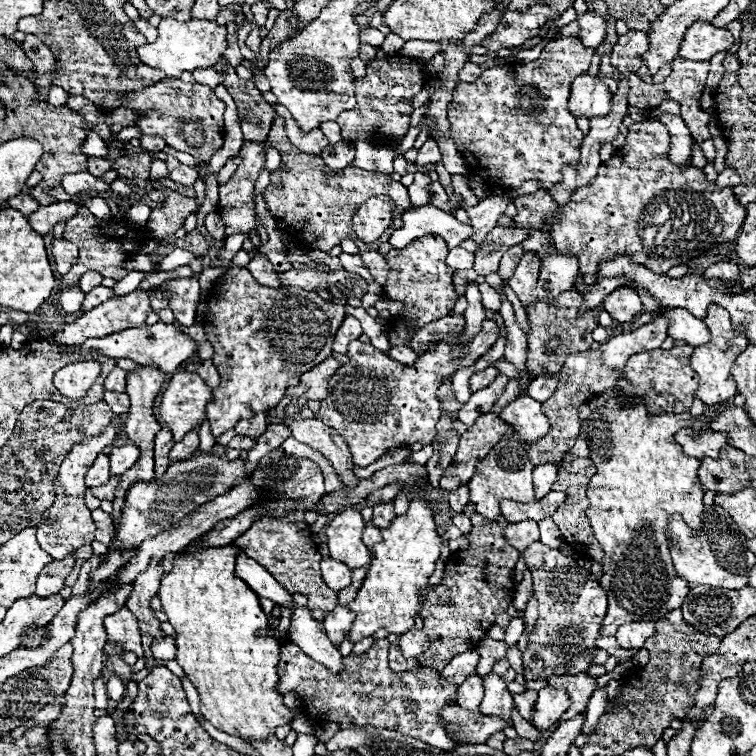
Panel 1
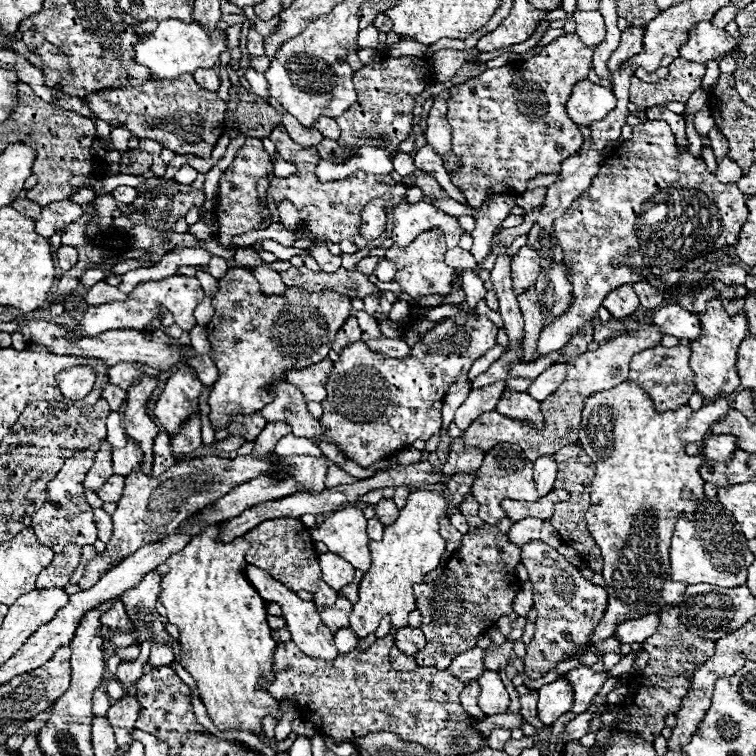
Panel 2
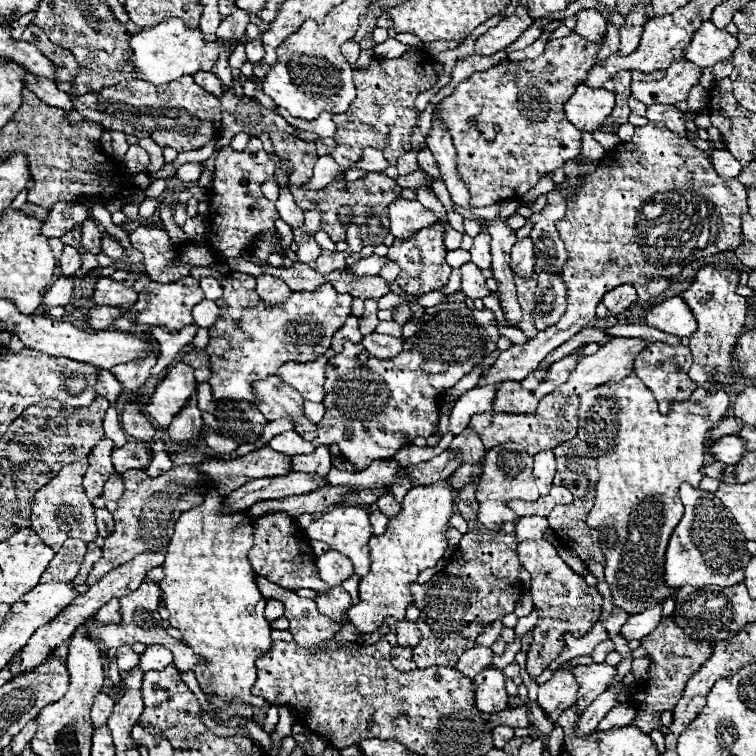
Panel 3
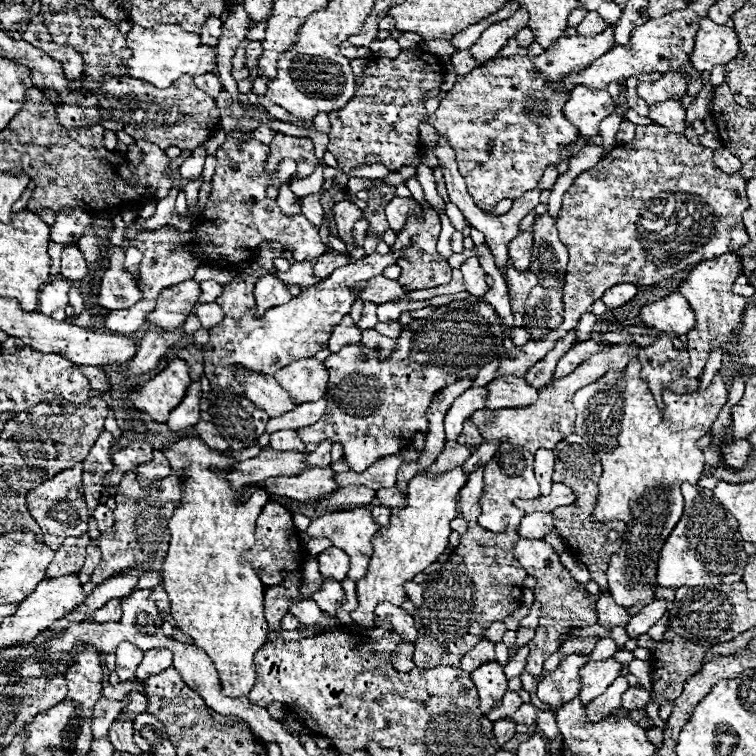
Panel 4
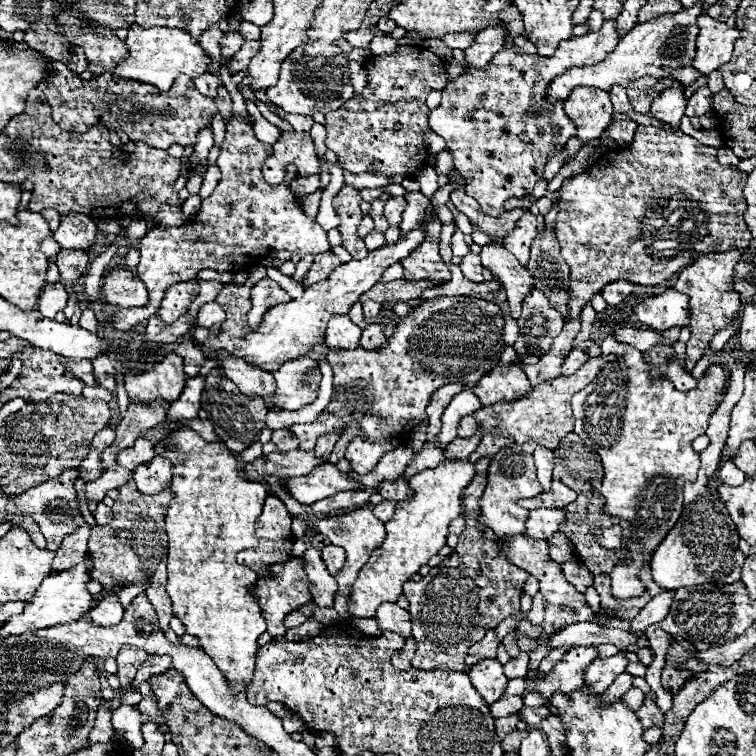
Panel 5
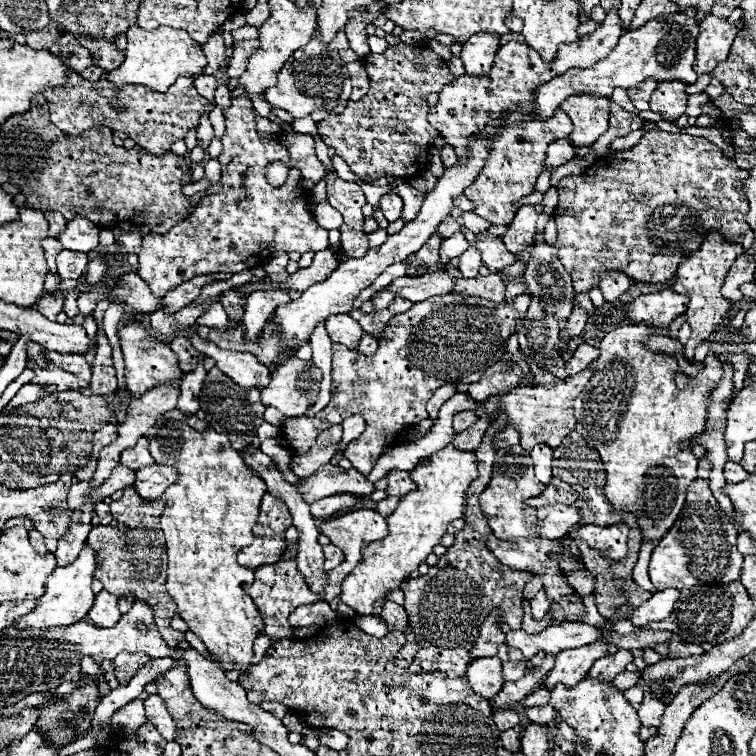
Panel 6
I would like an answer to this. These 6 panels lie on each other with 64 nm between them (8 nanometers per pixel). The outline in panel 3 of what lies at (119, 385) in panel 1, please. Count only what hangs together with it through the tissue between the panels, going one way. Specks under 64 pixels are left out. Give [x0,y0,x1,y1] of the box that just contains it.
[112,356,156,392]

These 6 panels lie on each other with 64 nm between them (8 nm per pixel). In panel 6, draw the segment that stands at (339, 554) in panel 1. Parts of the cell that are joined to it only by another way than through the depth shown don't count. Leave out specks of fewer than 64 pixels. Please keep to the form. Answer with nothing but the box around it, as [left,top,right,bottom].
[322,510,388,602]

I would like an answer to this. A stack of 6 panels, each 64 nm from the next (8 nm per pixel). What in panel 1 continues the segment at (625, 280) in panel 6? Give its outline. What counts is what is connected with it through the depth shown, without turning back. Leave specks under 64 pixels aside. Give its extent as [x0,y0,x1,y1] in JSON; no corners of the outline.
[604,288,642,322]

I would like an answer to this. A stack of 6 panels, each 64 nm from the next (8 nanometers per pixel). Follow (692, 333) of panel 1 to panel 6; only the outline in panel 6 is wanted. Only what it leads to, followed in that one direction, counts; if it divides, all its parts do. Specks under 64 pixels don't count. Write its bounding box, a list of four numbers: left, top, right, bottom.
[628,290,688,328]

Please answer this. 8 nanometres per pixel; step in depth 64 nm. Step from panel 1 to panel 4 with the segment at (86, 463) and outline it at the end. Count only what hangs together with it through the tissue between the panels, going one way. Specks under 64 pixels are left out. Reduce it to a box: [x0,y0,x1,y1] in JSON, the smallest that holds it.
[26,466,90,552]

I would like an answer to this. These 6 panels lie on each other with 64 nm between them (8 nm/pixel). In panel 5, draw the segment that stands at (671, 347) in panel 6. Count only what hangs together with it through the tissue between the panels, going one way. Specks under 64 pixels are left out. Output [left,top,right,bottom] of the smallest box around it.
[613,328,662,352]

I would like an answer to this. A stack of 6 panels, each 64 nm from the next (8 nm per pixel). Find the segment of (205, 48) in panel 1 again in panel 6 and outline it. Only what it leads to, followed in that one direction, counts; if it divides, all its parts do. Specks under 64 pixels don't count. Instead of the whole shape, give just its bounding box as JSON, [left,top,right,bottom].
[108,26,206,92]

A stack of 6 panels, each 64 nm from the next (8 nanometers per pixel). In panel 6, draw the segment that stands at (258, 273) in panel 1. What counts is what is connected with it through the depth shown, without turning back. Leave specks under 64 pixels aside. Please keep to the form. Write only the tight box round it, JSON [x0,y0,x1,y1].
[244,288,290,340]

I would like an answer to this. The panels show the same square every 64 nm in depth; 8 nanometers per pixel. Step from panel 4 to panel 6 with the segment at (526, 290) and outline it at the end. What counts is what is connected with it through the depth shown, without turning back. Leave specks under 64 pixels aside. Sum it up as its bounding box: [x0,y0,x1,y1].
[476,232,526,304]

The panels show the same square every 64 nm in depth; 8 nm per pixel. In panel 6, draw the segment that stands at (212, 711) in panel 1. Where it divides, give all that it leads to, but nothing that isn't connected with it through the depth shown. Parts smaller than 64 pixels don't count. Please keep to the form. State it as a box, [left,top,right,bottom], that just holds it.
[150,420,266,672]

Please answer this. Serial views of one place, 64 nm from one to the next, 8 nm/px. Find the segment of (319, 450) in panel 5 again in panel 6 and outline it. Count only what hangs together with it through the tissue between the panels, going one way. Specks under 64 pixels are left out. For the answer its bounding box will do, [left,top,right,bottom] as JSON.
[316,424,342,444]

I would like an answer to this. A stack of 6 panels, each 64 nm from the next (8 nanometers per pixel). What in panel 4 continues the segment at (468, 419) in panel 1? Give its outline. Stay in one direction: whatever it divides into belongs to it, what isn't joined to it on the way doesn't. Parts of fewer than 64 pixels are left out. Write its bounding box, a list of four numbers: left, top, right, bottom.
[444,388,488,440]

